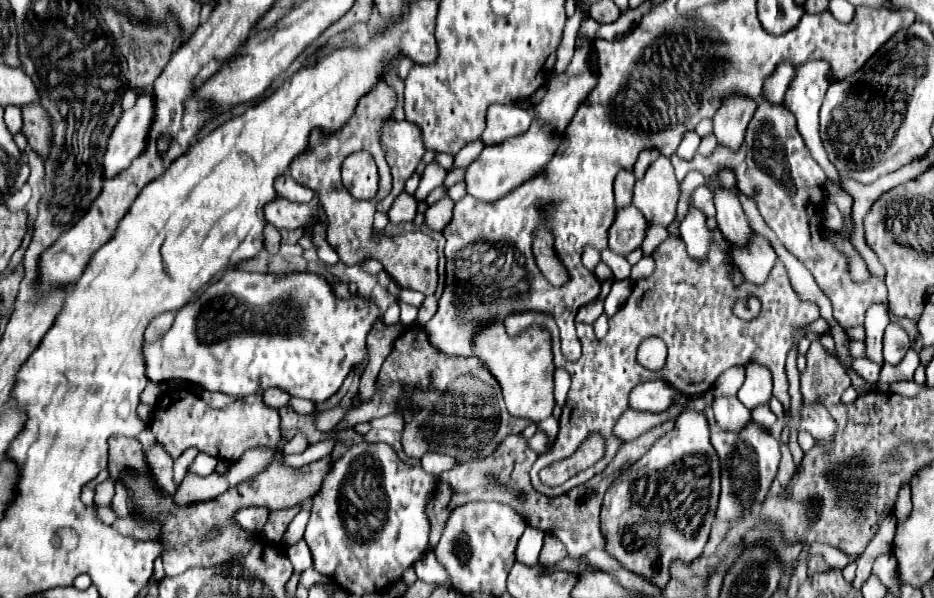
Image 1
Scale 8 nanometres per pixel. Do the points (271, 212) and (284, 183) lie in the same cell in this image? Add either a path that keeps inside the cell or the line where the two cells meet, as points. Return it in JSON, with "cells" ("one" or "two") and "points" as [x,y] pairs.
{"cells":"two","points":[[279,196],[285,197],[286,199],[289,199],[290,201],[296,203],[308,204],[314,198],[315,193]]}

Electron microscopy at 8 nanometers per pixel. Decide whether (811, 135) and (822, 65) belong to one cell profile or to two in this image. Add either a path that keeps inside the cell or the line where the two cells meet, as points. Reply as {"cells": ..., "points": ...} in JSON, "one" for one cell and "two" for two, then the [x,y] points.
{"cells":"one","points":[[800,89]]}

